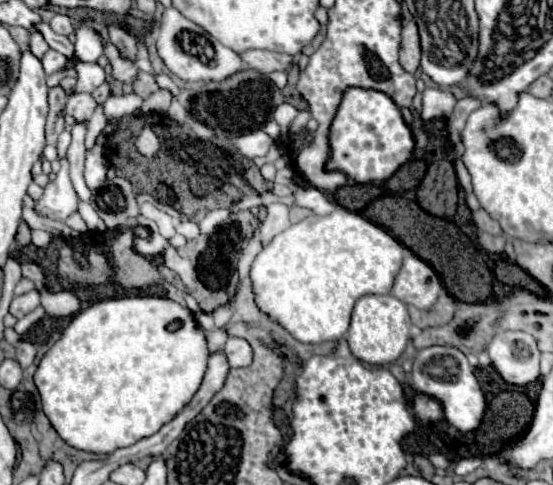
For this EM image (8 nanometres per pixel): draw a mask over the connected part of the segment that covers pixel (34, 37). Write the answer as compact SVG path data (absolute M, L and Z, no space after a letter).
M32 32L30 34L30 50L38 56L38 58L42 58L46 52L48 52L48 44L46 44L46 40L44 40L44 36L40 34L40 32Z

